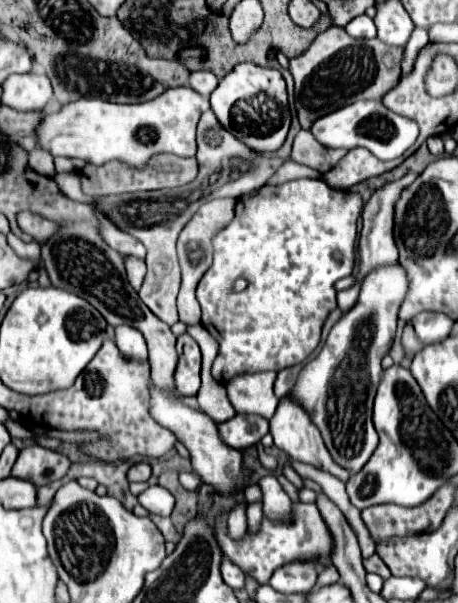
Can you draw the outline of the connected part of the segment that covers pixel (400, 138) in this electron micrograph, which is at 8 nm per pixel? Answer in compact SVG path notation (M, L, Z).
M373 100L373 102L355 102L355 104L349 104L341 110L331 112L323 118L317 118L311 124L309 132L317 138L319 144L323 144L327 148L351 150L357 146L365 146L379 160L395 160L409 146L413 146L413 142L419 136L419 126L415 120L401 118L399 114L385 108L379 100Z

